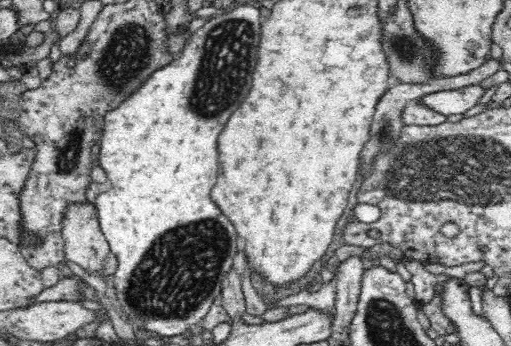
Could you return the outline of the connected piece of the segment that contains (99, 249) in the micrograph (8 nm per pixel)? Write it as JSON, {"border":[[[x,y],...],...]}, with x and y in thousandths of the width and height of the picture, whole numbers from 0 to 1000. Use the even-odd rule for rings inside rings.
{"border":[[[172,581],[135,587],[123,624],[119,688],[127,754],[151,760],[174,789],[194,783],[215,720],[196,662],[188,592]]]}

